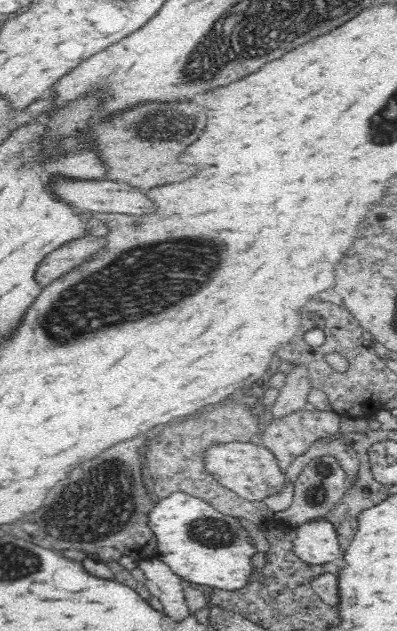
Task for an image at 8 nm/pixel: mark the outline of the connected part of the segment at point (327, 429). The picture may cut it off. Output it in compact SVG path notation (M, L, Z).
M299 410L282 417L270 418L262 425L262 441L279 461L281 471L289 470L291 462L307 452L314 440L321 436L333 435L339 430L339 416L333 411L305 411Z

